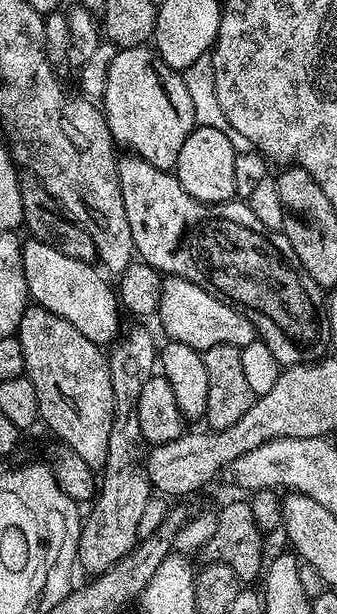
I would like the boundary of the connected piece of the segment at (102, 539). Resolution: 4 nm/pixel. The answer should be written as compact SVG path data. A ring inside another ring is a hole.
M131 329L126 333L127 330L109 349L107 366L113 379L115 404L113 431L109 435L107 463L101 470L101 484L90 502L91 510L88 513L86 510L85 520L79 530L77 561L81 569L83 565L84 571L89 573L87 575L103 573L139 544L145 507L153 497L151 481L147 477L146 468L140 463L145 453L145 442L135 408L145 383L149 383L156 372L157 344L147 329Z

